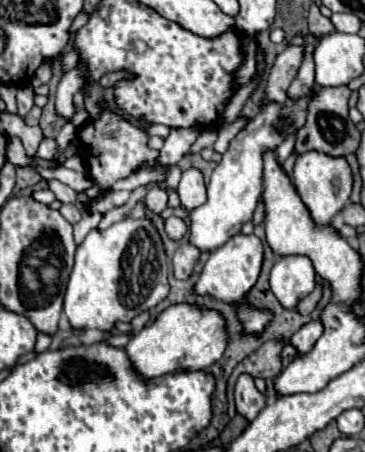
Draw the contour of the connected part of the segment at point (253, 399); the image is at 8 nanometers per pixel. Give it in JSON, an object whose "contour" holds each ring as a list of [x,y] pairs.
{"contour":[[[242,375],[238,379],[234,399],[236,399],[236,411],[248,421],[252,421],[266,407],[266,397],[256,389],[254,379],[250,375]]]}

